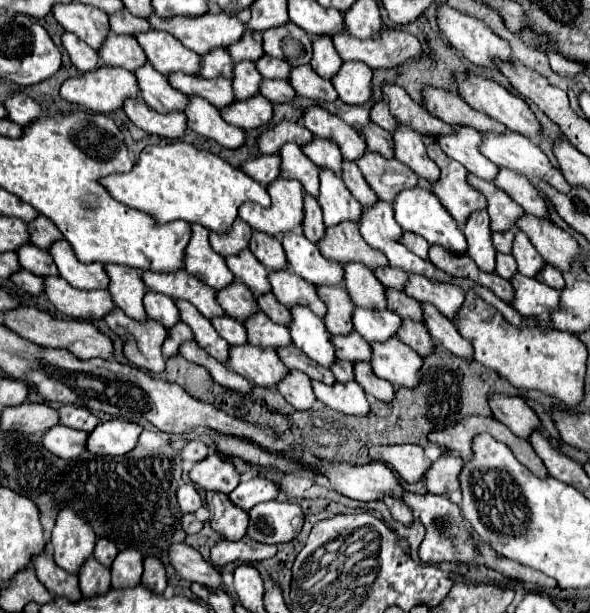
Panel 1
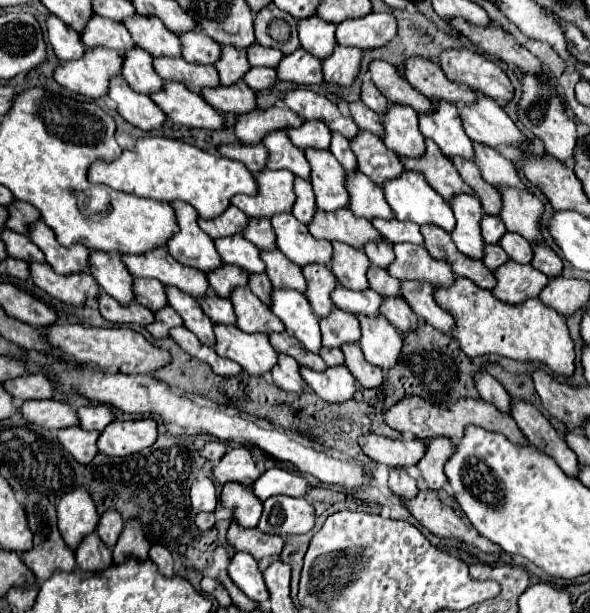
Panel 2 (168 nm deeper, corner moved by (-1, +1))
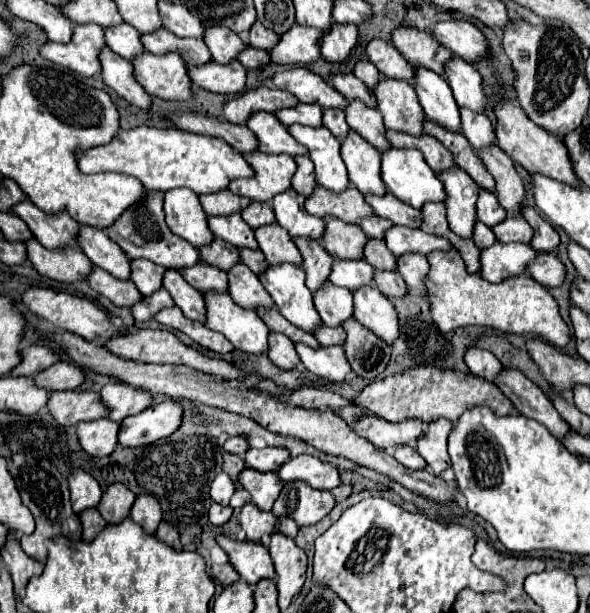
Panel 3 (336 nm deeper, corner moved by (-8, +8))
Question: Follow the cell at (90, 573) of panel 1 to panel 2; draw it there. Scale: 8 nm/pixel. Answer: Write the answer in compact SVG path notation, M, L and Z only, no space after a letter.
M88 535L86 541L80 543L80 547L76 549L76 563L82 571L90 573L106 571L114 565L112 551L98 539L98 535Z

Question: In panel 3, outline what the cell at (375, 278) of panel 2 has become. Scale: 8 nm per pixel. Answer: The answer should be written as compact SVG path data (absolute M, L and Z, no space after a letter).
M369 238L363 250L365 260L373 266L373 268L381 268L381 270L395 270L397 266L397 258L393 256L393 252L389 252L389 248L385 246L385 240L377 240L377 238Z

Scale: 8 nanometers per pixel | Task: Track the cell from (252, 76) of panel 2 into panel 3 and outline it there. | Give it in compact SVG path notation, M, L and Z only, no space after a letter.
M247 44L247 48L239 52L237 60L239 60L245 68L259 68L259 66L263 66L263 64L269 62L269 52L267 52L267 50L253 48L253 46Z

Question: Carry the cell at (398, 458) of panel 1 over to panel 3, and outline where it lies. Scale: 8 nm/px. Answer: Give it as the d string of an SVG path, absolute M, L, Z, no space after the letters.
M367 414L353 422L353 430L359 436L367 438L377 448L391 452L393 448L397 448L401 444L411 444L419 436L423 436L423 422L417 418L409 418L409 420L391 424L373 414Z

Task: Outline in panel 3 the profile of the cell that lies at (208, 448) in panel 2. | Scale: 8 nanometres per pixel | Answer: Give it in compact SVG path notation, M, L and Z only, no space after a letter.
M229 436L227 442L223 444L223 448L231 454L237 454L237 456L243 456L247 450L249 450L249 442L241 436Z

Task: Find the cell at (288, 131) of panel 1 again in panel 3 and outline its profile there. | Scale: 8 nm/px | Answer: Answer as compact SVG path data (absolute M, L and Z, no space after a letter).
M259 86L259 88L251 88L239 94L233 100L227 100L223 104L223 118L233 124L245 124L245 120L257 110L275 112L281 108L293 108L295 104L299 104L299 100L291 92Z

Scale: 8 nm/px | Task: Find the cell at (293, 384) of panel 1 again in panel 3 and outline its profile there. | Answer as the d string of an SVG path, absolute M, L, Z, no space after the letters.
M269 332L269 350L267 350L267 354L279 368L291 370L291 368L299 366L299 356L295 352L295 346L285 334Z

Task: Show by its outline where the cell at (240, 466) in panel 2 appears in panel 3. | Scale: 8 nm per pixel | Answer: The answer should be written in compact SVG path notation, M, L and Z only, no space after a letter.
M267 446L263 450L257 448L249 448L249 452L245 454L245 462L249 468L253 470L261 470L261 472L269 472L269 470L279 470L281 464L289 458L289 450L281 448L281 446Z

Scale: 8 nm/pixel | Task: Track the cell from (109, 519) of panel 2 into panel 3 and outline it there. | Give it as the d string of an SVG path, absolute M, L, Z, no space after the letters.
M111 484L105 492L97 510L105 518L105 522L121 522L129 516L129 510L135 502L135 494L125 484Z

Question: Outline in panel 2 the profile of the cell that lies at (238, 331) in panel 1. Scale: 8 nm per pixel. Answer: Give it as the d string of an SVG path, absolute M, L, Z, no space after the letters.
M208 293L206 299L198 299L202 311L212 319L212 323L236 325L236 315L230 299L218 299L214 293Z

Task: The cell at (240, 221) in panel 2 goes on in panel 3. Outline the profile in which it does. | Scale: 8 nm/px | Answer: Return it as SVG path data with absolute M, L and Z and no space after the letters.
M227 188L219 190L219 192L213 192L213 194L201 194L199 200L201 200L203 210L209 216L229 216L229 214L241 212L241 208L247 208L249 202L251 202L249 198L237 196Z

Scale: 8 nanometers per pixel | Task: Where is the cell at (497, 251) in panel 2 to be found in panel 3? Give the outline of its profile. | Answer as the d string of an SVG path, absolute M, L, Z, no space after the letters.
M481 222L475 224L471 238L473 238L473 242L475 242L479 248L489 248L489 244L495 244L495 242L497 242L497 238L495 238L493 232L491 232L491 228L487 228L487 226L481 224Z

